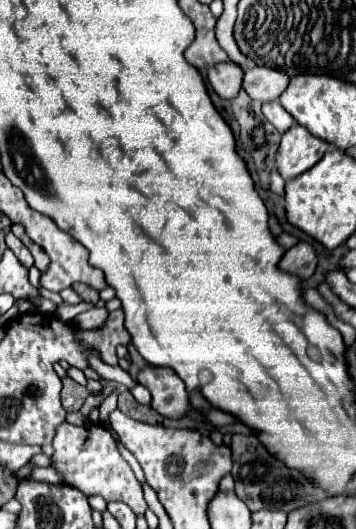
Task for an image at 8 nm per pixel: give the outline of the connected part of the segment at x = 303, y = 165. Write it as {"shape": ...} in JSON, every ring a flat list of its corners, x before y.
{"shape":[[293,125,279,143,277,149,277,169,285,181,311,169,325,153,329,145,323,139,313,137,305,127]]}

